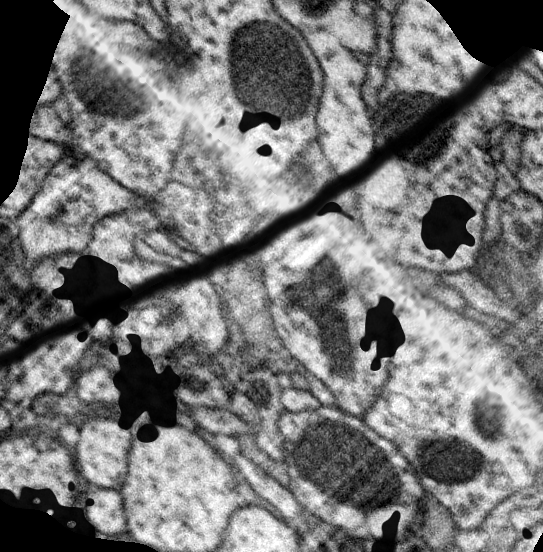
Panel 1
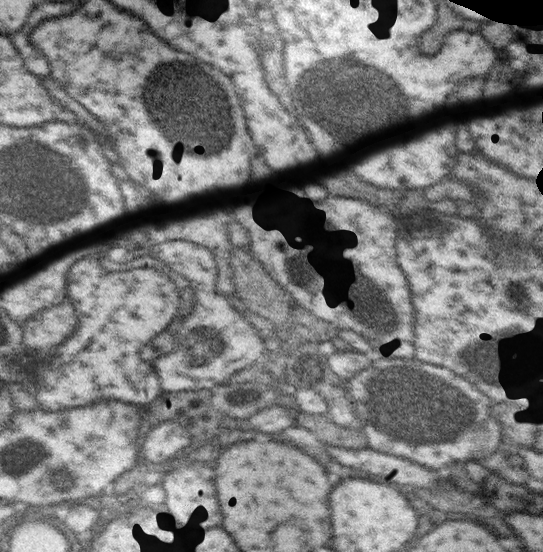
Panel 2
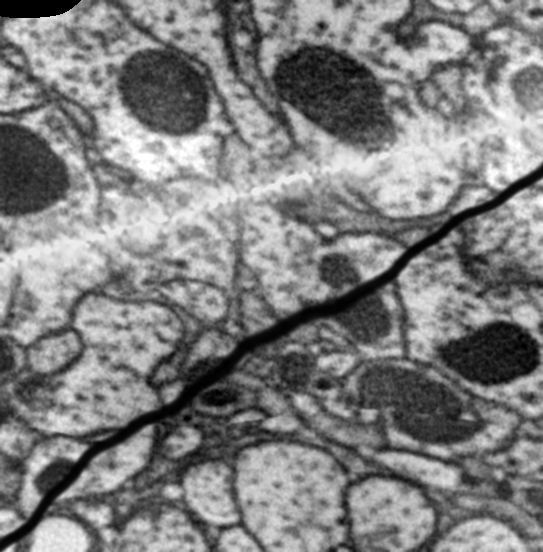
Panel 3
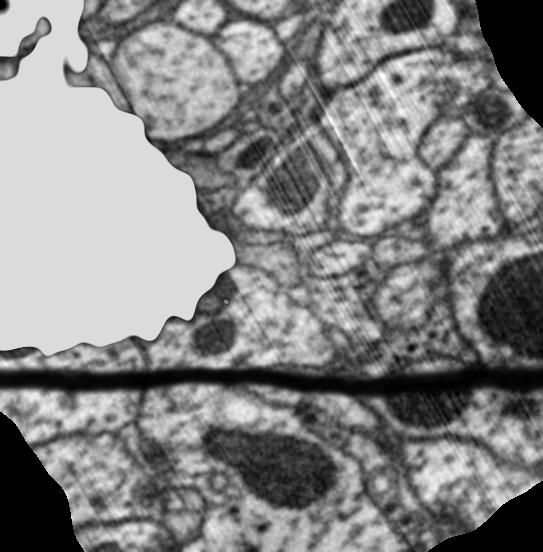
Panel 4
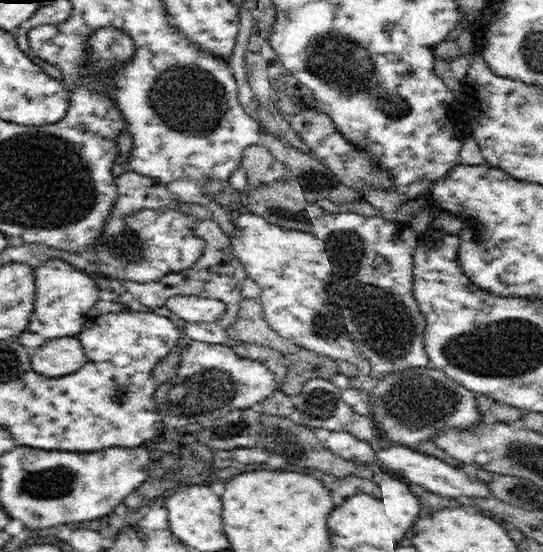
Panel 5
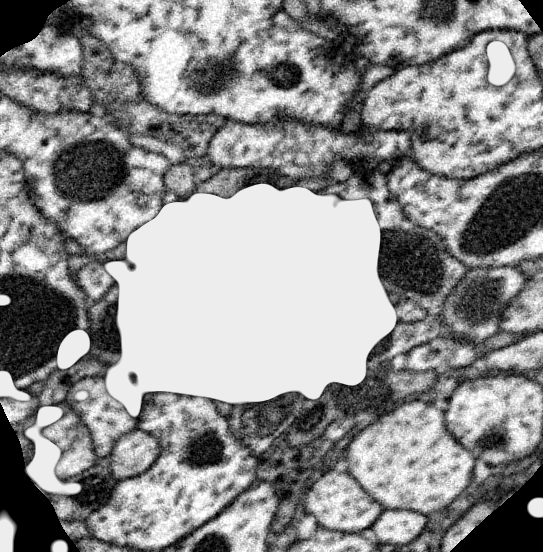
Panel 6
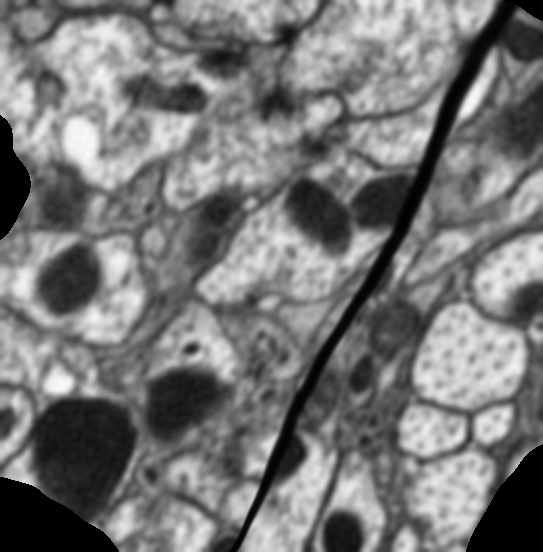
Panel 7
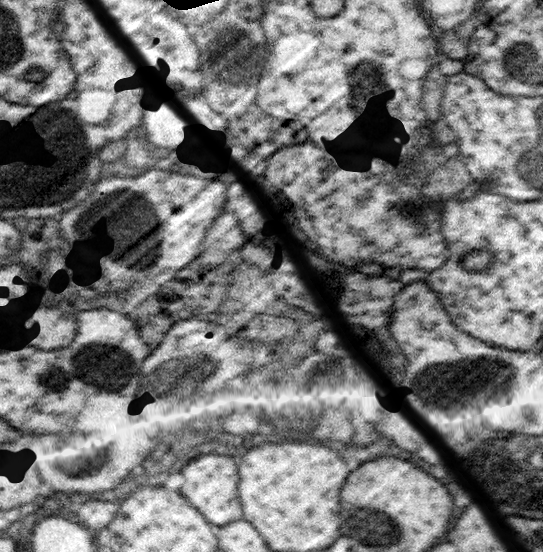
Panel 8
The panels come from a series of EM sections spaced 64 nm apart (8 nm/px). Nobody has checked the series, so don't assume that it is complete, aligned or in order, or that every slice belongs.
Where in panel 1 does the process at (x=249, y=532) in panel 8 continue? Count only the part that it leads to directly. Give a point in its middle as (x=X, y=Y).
(x=104, y=509)

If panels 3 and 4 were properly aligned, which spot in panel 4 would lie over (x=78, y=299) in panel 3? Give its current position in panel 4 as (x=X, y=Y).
(x=438, y=200)

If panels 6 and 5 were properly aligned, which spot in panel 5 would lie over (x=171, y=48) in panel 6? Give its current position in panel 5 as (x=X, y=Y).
(x=322, y=16)

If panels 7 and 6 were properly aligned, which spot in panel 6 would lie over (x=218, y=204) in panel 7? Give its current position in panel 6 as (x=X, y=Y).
(x=256, y=178)

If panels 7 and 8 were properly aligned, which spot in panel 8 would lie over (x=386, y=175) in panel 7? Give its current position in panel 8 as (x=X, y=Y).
(x=382, y=338)

